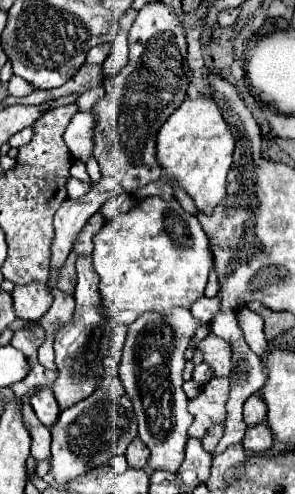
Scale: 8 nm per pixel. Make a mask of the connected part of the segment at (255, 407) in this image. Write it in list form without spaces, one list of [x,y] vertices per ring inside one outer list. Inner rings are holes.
[[[254,392],[246,402],[244,402],[244,420],[248,426],[254,426],[266,418],[266,406],[260,396],[260,392]]]

